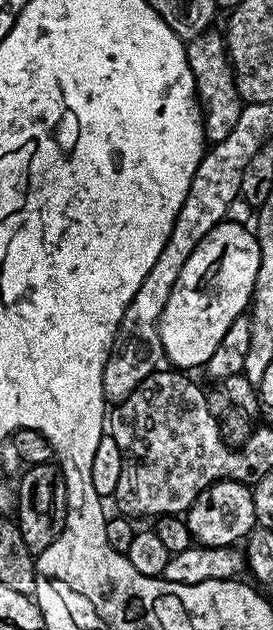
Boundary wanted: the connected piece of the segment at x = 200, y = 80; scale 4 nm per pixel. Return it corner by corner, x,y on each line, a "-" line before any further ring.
211,28
193,40
187,41
187,61
196,80
196,93
203,108
204,135
212,144
222,142
234,128
243,108
243,100
237,94
236,79
232,63
228,59
227,45
223,33

